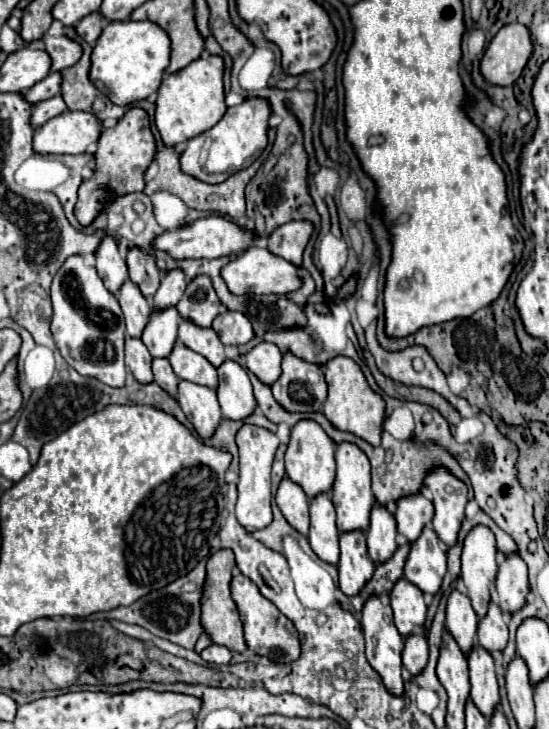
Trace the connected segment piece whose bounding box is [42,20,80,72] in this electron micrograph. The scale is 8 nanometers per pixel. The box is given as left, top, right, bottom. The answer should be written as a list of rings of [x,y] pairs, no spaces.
[[[58,20],[52,22],[42,40],[44,40],[44,50],[52,58],[50,72],[64,70],[64,68],[76,64],[76,58],[80,58],[80,44],[66,38],[64,25]]]

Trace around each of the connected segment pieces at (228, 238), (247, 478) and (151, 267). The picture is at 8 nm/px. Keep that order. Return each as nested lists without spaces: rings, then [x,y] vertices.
[[[206,216],[198,218],[190,224],[184,224],[176,230],[166,230],[160,236],[152,240],[154,250],[162,250],[170,254],[174,260],[184,260],[184,258],[220,258],[220,256],[230,256],[230,254],[240,254],[240,250],[246,250],[254,240],[254,234],[246,228],[240,228],[232,220],[226,220],[222,216]]]
[[[244,424],[240,428],[240,432],[236,434],[236,444],[240,450],[240,482],[238,482],[238,502],[236,502],[236,518],[240,522],[240,526],[244,528],[254,528],[254,530],[262,530],[272,522],[272,490],[270,490],[270,470],[272,470],[272,462],[274,462],[274,452],[278,448],[278,436],[252,426],[252,424]]]
[[[130,248],[126,262],[130,270],[130,280],[146,298],[152,298],[160,286],[160,270],[156,268],[154,256],[144,254],[140,248]]]

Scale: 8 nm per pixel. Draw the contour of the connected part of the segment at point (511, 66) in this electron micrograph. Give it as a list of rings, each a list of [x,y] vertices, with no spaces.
[[[506,24],[490,40],[480,60],[480,74],[494,86],[510,86],[522,74],[532,54],[530,32],[524,24]]]

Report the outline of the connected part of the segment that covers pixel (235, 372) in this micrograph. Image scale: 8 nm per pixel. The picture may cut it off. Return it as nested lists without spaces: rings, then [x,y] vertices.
[[[228,360],[218,368],[218,376],[218,402],[222,406],[222,416],[226,420],[246,420],[256,408],[246,370],[240,364]]]

